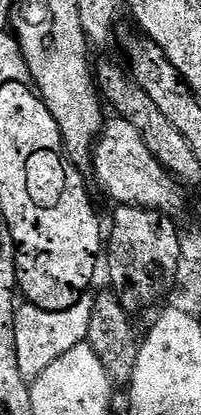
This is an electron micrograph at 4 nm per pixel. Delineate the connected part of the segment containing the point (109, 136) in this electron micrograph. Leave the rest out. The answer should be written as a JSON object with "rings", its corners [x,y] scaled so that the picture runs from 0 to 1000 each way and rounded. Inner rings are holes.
{"rings":[[[597,284],[527,287],[502,304],[502,325],[463,349],[458,422],[483,422],[502,453],[567,484],[567,494],[667,492],[697,501],[761,501],[781,511],[881,516],[915,496],[900,475],[905,446],[781,388],[771,371],[731,361],[731,342],[652,304],[652,294]]]}

